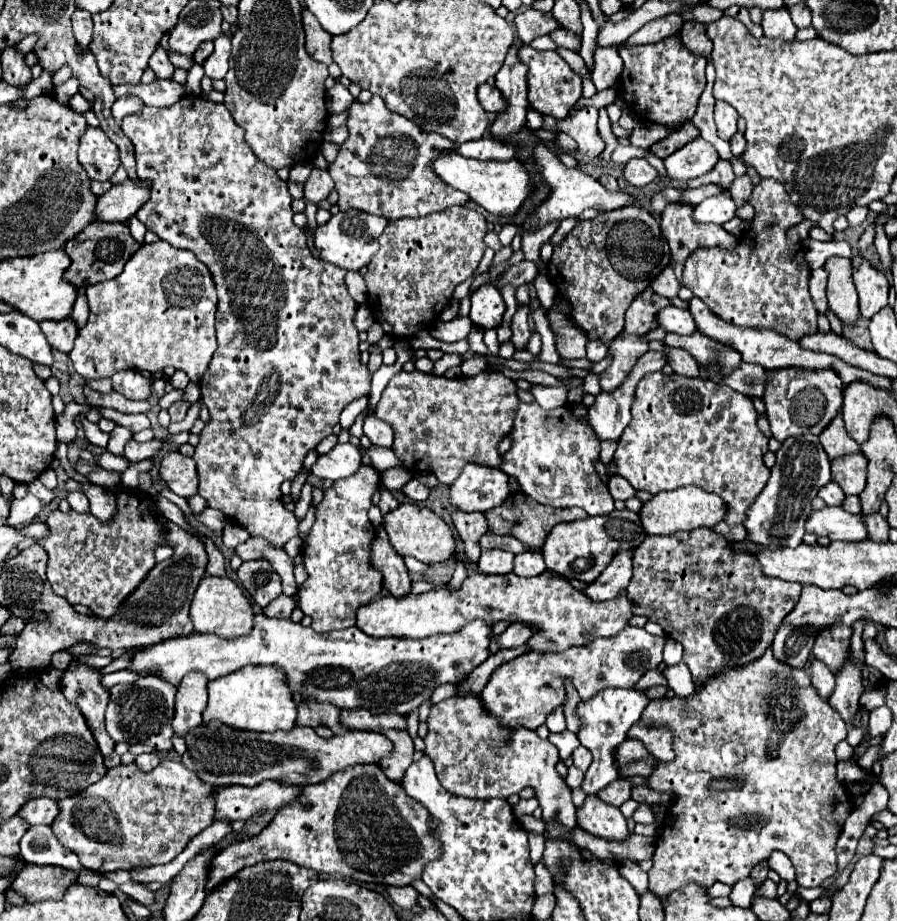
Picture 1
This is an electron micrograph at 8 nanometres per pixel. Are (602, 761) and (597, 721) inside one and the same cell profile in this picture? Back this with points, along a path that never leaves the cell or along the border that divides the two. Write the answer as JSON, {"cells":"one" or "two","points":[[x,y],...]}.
{"cells":"one","points":[[603,739]]}

